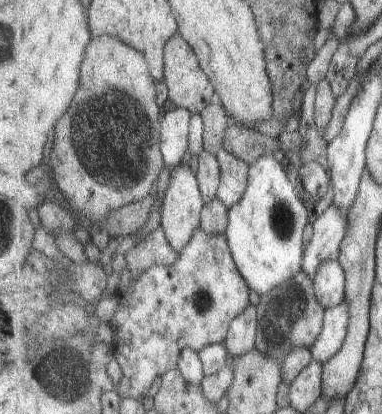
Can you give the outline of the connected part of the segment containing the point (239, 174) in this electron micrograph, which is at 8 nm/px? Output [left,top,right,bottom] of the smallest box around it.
[218,148,252,209]

